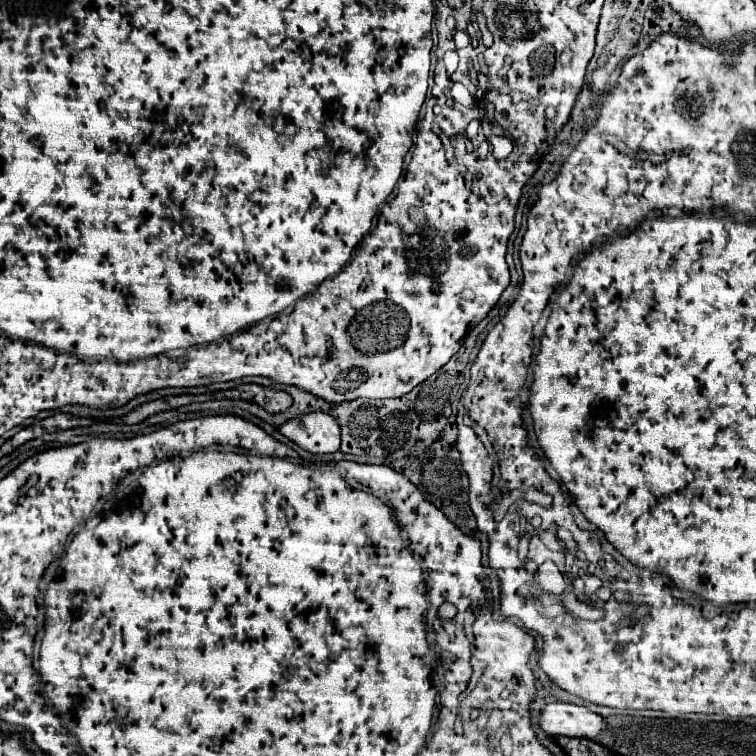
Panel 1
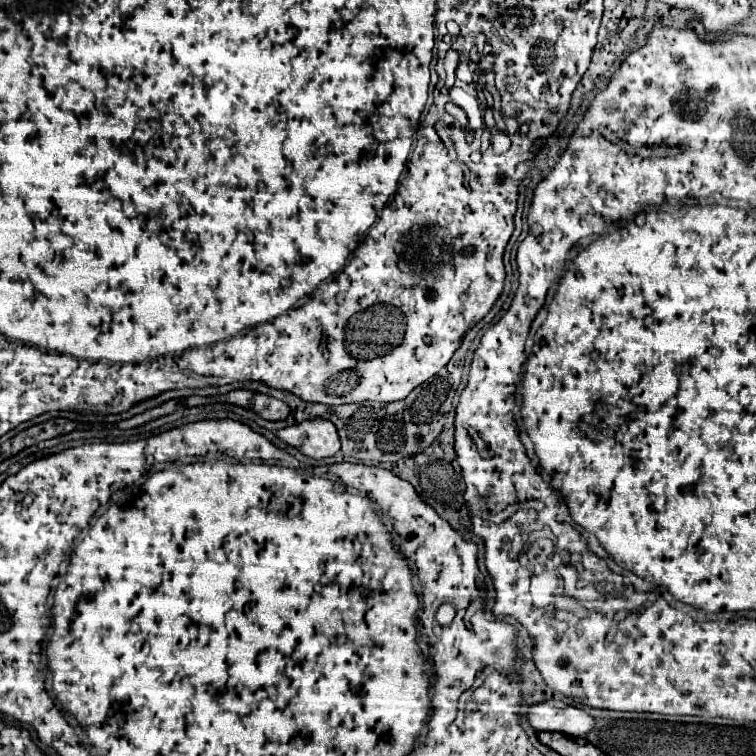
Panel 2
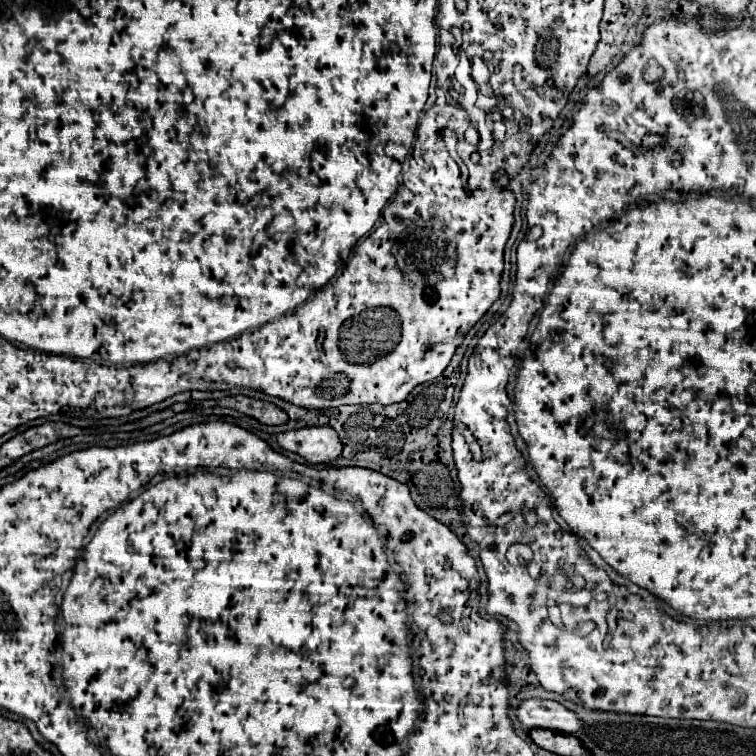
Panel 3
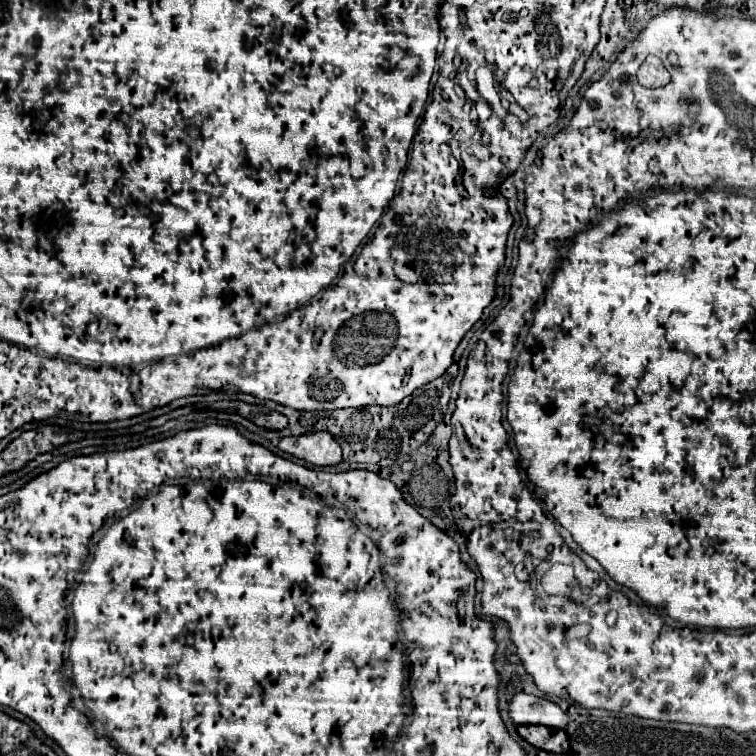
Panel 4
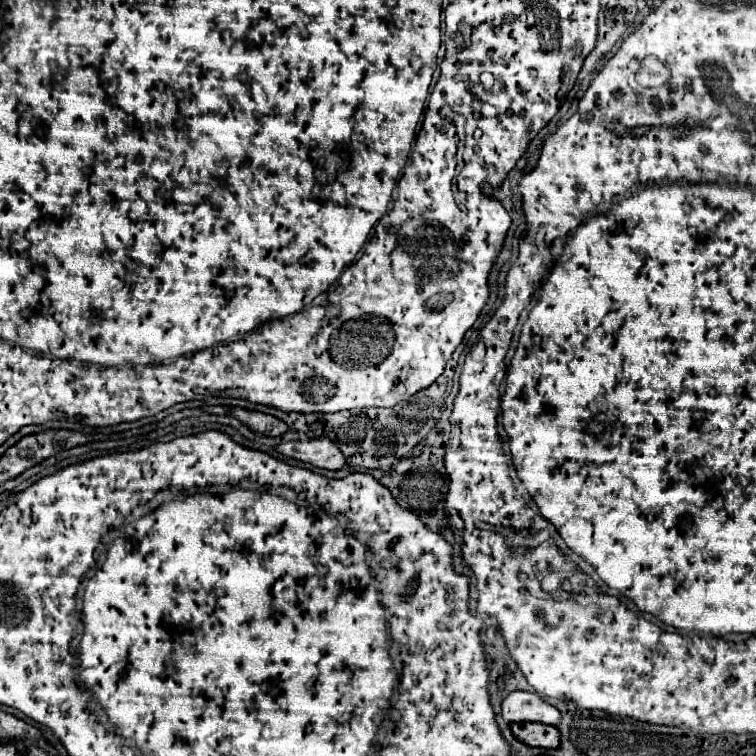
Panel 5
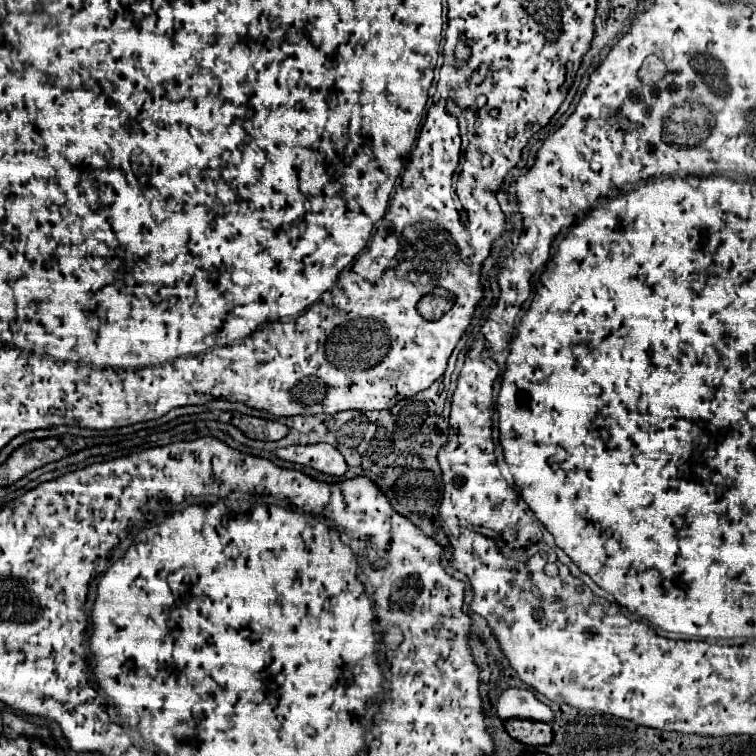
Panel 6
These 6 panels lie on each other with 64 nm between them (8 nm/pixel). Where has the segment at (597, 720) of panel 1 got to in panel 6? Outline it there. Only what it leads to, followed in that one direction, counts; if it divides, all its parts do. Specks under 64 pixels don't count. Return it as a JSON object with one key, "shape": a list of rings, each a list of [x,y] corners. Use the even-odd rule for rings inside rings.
{"shape":[[[510,688],[498,698],[498,716],[502,720],[522,718],[522,720],[552,722],[554,710],[544,702],[540,702],[530,690]]]}

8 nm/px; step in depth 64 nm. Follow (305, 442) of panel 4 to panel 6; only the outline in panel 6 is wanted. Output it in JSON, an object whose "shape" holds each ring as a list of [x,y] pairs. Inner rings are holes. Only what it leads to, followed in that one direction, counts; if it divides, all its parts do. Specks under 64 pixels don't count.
{"shape":[[[308,444],[308,446],[286,446],[278,448],[276,456],[302,466],[312,466],[318,472],[342,476],[346,472],[344,456],[332,444]]]}

